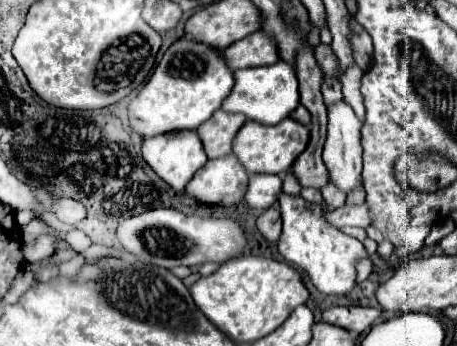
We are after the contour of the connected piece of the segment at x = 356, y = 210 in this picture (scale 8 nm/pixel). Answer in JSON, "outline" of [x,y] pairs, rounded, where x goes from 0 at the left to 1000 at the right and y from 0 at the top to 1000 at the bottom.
{"outline":[[[801,592],[792,598],[744,598],[744,604],[731,604],[731,610],[718,610],[709,598],[709,627],[722,650],[748,662],[757,650],[779,650],[779,656],[805,656],[810,650],[810,621],[805,621],[805,604]]]}

